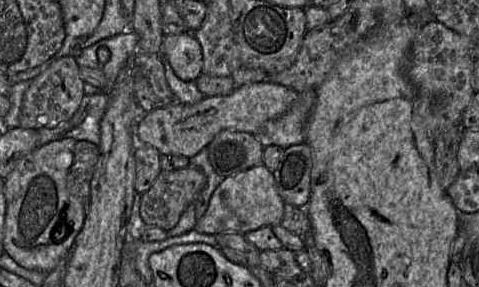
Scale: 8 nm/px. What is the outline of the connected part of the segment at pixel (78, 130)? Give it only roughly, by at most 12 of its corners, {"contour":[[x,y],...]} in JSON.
{"contour":[[108,94],[84,95],[75,114],[38,130],[39,144],[73,138],[100,144]]}

